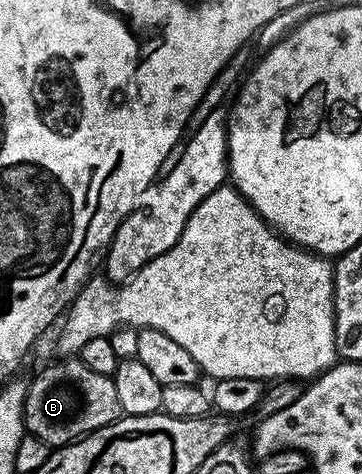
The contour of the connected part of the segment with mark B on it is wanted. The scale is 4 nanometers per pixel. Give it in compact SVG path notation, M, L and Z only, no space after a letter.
M55 359L52 365L45 366L32 381L29 381L27 398L23 400L23 423L26 432L52 447L80 441L85 435L110 425L120 416L120 413L115 378L97 375L97 371L85 367L85 363L78 359Z

